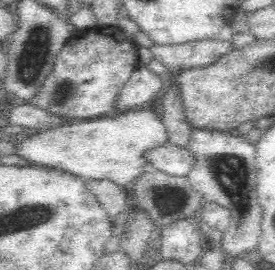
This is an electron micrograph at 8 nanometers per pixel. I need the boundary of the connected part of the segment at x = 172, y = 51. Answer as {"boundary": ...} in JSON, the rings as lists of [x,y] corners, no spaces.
{"boundary":[[[216,38],[196,40],[184,46],[156,44],[151,51],[156,61],[162,61],[167,68],[171,67],[178,72],[181,69],[203,69],[206,65],[212,64],[235,49],[234,40],[222,41]]]}

